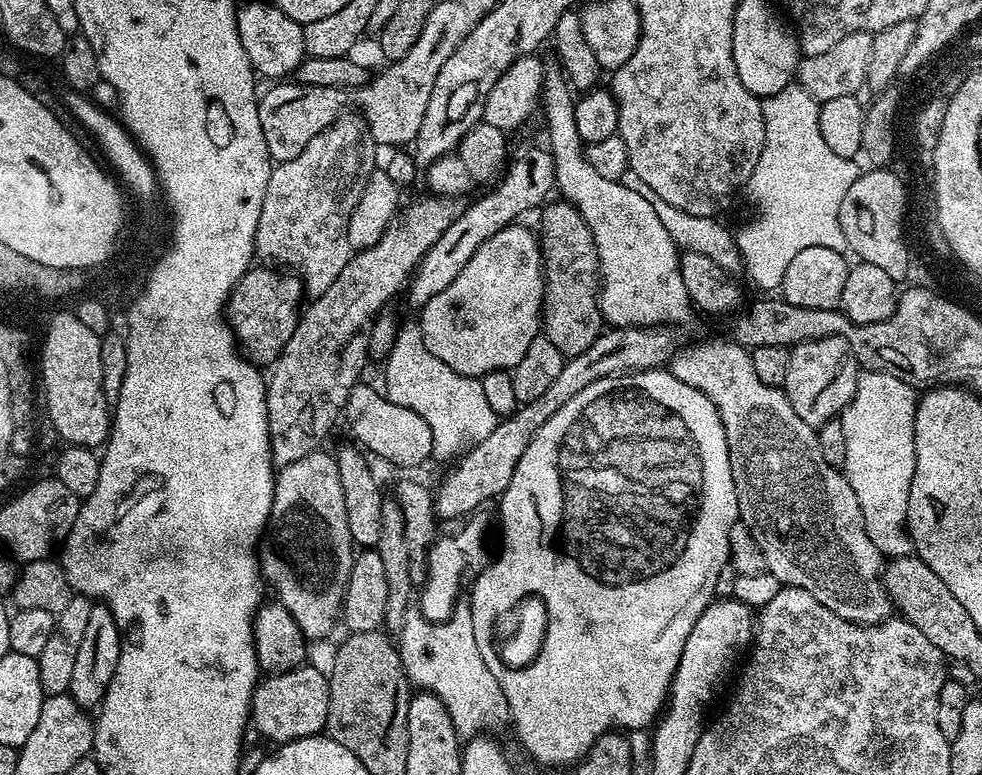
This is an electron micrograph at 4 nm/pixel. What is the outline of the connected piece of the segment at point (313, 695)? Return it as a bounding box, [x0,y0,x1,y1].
[251,666,328,746]

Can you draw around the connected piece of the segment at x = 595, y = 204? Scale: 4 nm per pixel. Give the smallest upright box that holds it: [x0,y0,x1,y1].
[542,71,690,328]

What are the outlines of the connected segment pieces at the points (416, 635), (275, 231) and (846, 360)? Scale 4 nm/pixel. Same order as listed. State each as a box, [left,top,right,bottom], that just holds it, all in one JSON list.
[[398,599,502,737],[254,111,378,298],[782,336,858,429]]

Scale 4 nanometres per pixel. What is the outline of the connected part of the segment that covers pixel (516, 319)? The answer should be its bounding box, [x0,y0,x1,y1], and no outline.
[418,222,546,378]

